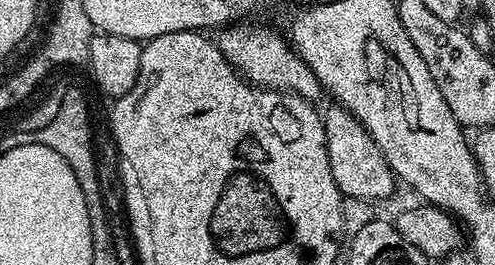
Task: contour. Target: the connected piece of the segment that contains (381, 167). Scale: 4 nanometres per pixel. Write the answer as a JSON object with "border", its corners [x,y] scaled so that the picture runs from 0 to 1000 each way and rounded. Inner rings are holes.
{"border":[[[667,392],[655,415],[659,468],[659,555],[667,592],[671,664],[683,698],[683,721],[701,751],[723,747],[729,766],[747,770],[764,762],[770,747],[794,740],[800,706],[800,660],[776,574],[768,574],[768,543],[752,528],[743,483],[711,423],[703,423],[681,392]]]}

